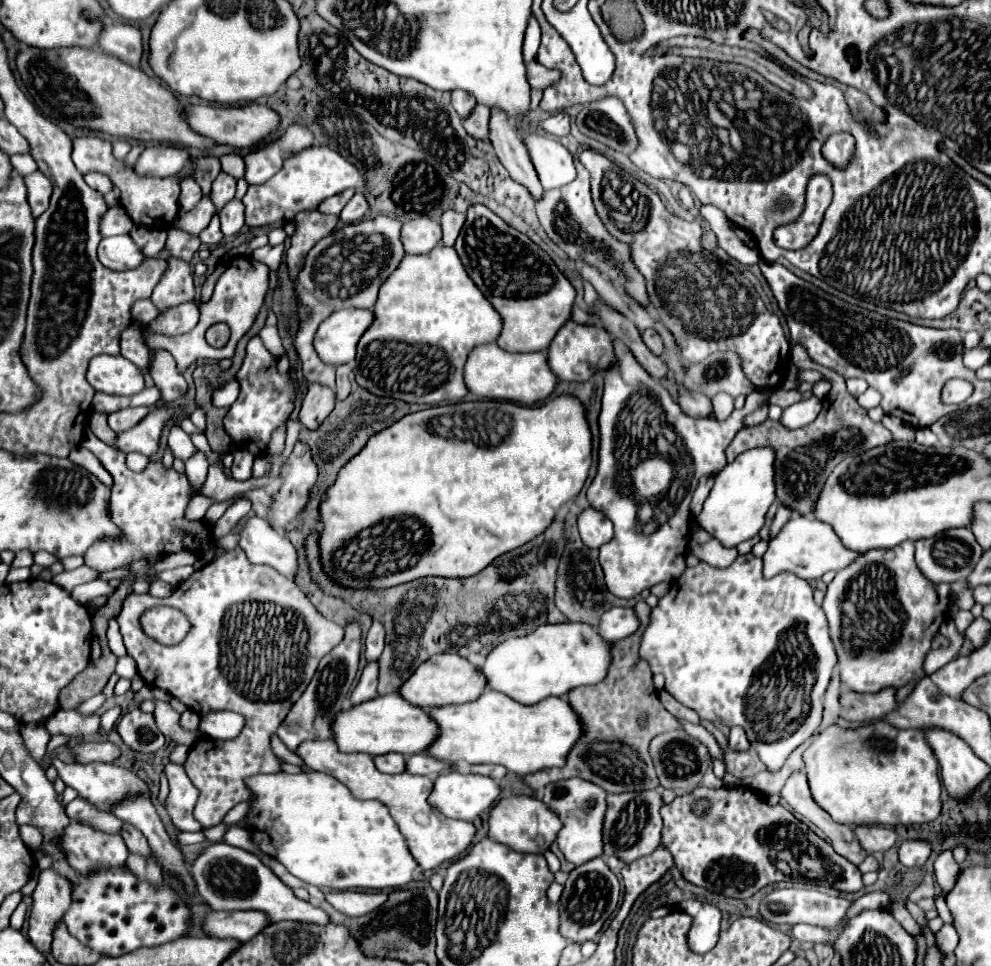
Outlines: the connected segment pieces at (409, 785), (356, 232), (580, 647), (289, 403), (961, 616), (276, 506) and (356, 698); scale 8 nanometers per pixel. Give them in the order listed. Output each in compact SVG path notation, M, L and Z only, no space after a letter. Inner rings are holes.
M308 741L300 745L300 751L296 751L306 767L326 773L340 783L344 783L356 799L376 799L384 803L398 823L400 831L404 833L412 855L418 859L418 865L424 871L432 871L438 865L446 861L458 859L472 843L476 827L470 821L462 819L450 819L442 815L438 809L434 809L428 801L434 781L430 777L420 777L420 775L408 775L408 773L398 773L398 775L388 775L382 773L374 767L372 755L368 753L342 753L334 741Z
M378 215L374 219L364 219L360 223L338 227L332 235L320 239L306 255L306 263L298 279L298 297L312 309L312 317L306 323L302 323L302 327L298 329L294 345L302 359L302 373L308 381L334 387L336 365L324 363L318 357L314 349L316 329L336 309L374 307L382 283L390 277L390 273L400 265L400 261L406 255L400 241L400 229L402 223L398 219Z
M560 623L560 625L540 625L534 633L526 637L512 637L500 643L490 651L486 657L486 663L480 667L484 669L484 675L488 677L488 687L502 691L504 695L516 699L518 703L524 705L536 705L542 699L556 695L556 697L566 697L572 689L580 685L596 685L600 683L610 669L612 663L612 645L600 637L598 629L594 629L588 623Z
M258 335L252 337L246 347L246 357L240 371L236 373L236 379L240 383L240 395L224 417L224 431L236 445L242 445L242 449L250 451L254 457L262 457L268 451L272 433L282 427L294 411L294 379L290 373L282 375L278 371L278 359L264 347Z
M958 611L954 615L954 623L956 623L956 629L960 635L964 635L964 631L970 627L972 621L974 621L974 615L970 611Z
M296 443L286 475L282 479L280 489L272 497L268 509L268 523L272 529L280 531L290 519L298 515L298 511L306 505L312 483L316 481L316 463L312 461L310 447L304 443Z
M368 663L362 671L362 677L356 685L356 689L350 695L350 703L352 705L360 705L368 699L376 697L376 685L378 685L378 663Z

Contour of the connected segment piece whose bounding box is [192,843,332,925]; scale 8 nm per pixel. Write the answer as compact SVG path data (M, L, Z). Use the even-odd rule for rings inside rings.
M228 843L210 845L194 863L192 875L196 879L198 893L202 899L216 911L236 911L236 909L256 909L270 915L270 921L302 921L316 925L330 925L330 917L326 911L310 901L298 899L294 891L280 883L280 879L266 867L258 855L252 855L244 849L232 847Z

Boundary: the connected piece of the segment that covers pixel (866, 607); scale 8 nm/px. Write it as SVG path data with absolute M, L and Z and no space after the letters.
M904 541L892 549L872 549L860 555L852 567L844 567L830 581L822 609L830 625L830 637L838 653L838 671L844 685L852 691L880 691L882 687L902 687L910 679L924 677L924 655L932 637L948 615L950 585L934 585L922 577L914 563L914 543Z

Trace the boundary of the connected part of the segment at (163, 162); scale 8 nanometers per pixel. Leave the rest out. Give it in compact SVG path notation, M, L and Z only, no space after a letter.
M152 145L140 153L134 171L142 177L168 177L168 175L176 175L176 171L182 171L186 161L188 161L188 153L184 149Z

